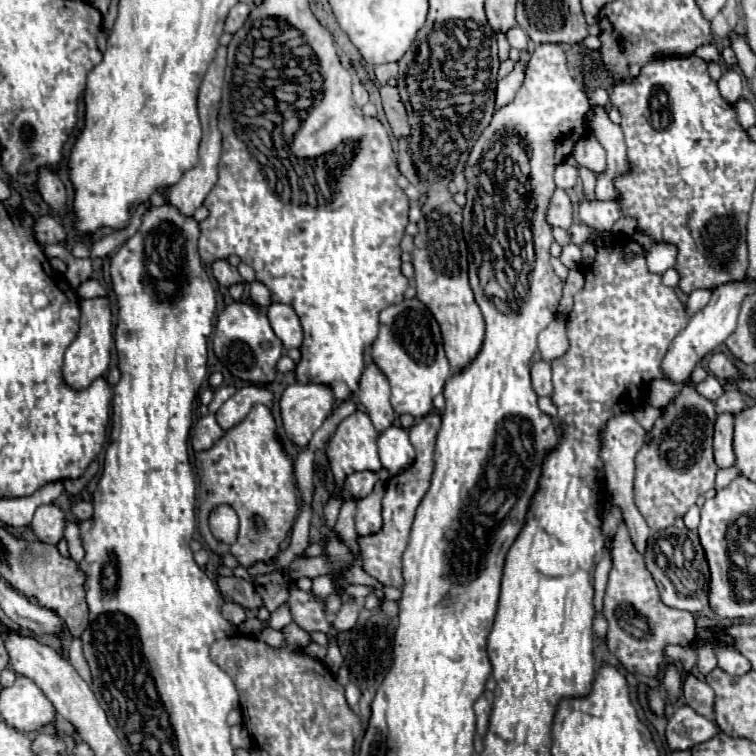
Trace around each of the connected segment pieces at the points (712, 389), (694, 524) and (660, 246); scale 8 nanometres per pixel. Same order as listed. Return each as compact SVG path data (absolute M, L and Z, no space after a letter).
M709 375L704 382L700 382L700 384L696 386L696 392L704 394L704 398L708 398L708 400L714 400L714 398L721 396L724 390L722 390L718 379L713 375Z
M692 506L686 516L684 516L684 524L688 530L696 530L698 528L698 522L700 522L700 508L698 506Z
M654 242L648 250L648 268L656 274L664 274L668 268L676 264L678 248L666 242Z

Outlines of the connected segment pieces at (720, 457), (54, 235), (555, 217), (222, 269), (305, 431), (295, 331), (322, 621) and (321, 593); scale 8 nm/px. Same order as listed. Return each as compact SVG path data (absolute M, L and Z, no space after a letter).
M724 412L716 418L714 426L714 458L718 468L730 468L736 464L732 434L734 434L734 416Z
M52 216L38 218L34 224L34 232L40 244L64 244L66 242L64 228Z
M554 190L546 210L546 222L560 228L568 228L572 224L572 202L564 190Z
M218 260L212 264L212 274L218 280L220 286L234 286L234 284L246 284L246 280L238 274L238 270L234 266L230 266L226 260Z
M292 384L280 398L288 438L304 448L334 408L334 390L326 384Z
M270 304L268 318L270 318L270 326L272 326L274 334L282 340L286 350L302 346L302 326L300 326L300 320L298 320L296 312L292 310L292 306Z
M290 590L288 602L294 622L298 622L298 626L302 626L304 630L308 632L318 630L326 634L332 630L332 624L326 620L326 612L314 594L302 590Z
M329 574L316 577L312 580L312 592L318 596L318 600L331 594L334 589L334 581Z

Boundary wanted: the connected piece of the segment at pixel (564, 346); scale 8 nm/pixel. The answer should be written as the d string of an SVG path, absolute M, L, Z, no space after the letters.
M556 316L552 324L538 334L538 350L546 362L562 356L568 350L568 338L566 338L566 326L564 316Z

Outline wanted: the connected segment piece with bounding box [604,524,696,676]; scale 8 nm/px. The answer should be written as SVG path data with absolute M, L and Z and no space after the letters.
M620 524L618 532L616 532L616 540L612 544L608 544L612 548L612 570L610 570L610 582L606 588L606 596L604 596L604 616L608 620L608 648L610 652L624 664L624 668L632 674L644 674L644 676L658 676L662 672L662 668L666 666L666 656L664 650L666 646L674 644L674 646L692 646L696 640L696 626L694 626L694 616L690 612L684 610L676 610L670 608L666 604L662 604L660 596L658 596L658 588L650 576L650 572L644 566L644 558L636 552L628 528L624 524Z

